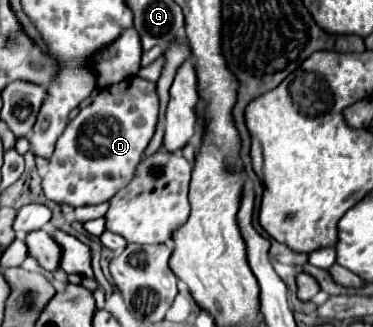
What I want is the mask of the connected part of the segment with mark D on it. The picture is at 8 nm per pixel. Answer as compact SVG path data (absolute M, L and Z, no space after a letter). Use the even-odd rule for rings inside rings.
M134 76L102 88L94 102L82 108L58 138L48 172L42 178L44 196L72 208L110 200L134 178L134 170L154 134L156 120L158 96L154 96L154 84Z

